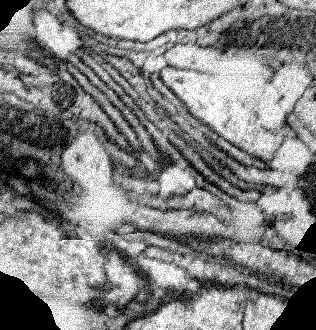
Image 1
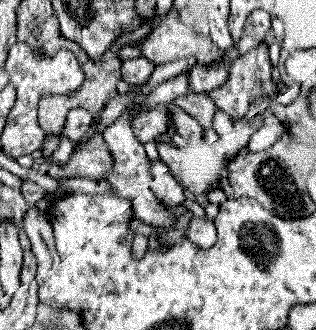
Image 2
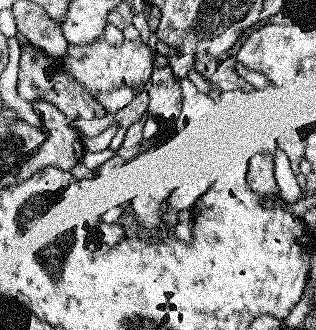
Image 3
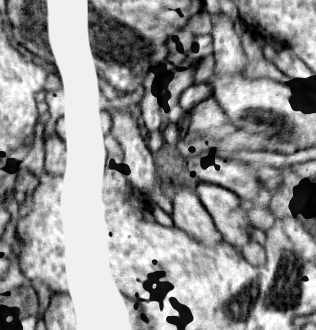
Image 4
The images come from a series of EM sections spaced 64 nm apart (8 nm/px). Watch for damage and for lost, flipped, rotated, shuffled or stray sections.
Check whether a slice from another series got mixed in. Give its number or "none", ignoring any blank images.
1

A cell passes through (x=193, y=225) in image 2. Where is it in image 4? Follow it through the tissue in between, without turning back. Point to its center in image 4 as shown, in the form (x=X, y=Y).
(x=255, y=255)

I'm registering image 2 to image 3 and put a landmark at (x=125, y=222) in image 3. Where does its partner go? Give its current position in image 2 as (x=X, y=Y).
(x=193, y=225)

